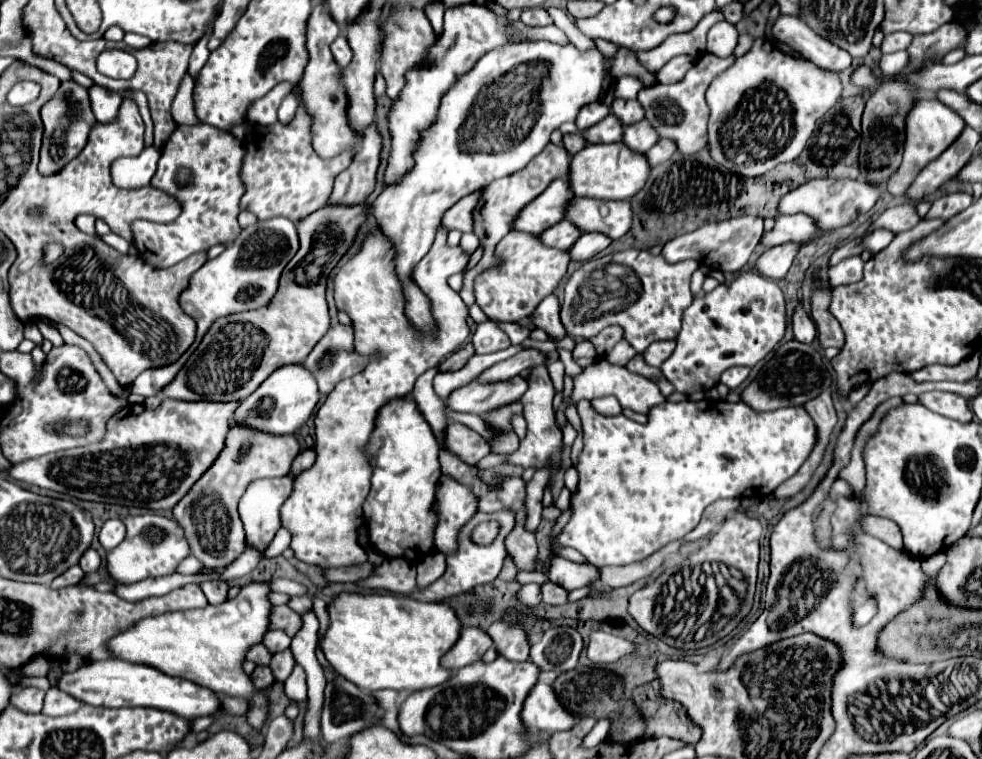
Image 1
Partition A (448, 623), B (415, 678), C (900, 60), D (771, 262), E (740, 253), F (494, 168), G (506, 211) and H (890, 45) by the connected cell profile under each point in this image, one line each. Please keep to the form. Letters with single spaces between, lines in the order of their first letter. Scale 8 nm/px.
A B
C
D
E
F
G
H

